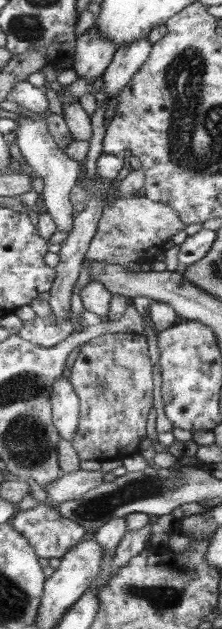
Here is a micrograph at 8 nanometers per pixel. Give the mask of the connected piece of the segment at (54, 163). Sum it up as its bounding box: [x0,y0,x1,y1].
[16,111,81,233]

